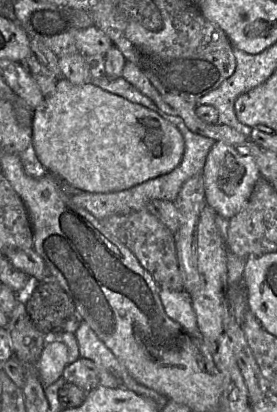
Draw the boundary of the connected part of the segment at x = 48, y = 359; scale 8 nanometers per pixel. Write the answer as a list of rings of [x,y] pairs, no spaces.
[[[48,340],[36,363],[43,387],[52,385],[62,376],[67,359],[67,346],[60,341]]]

